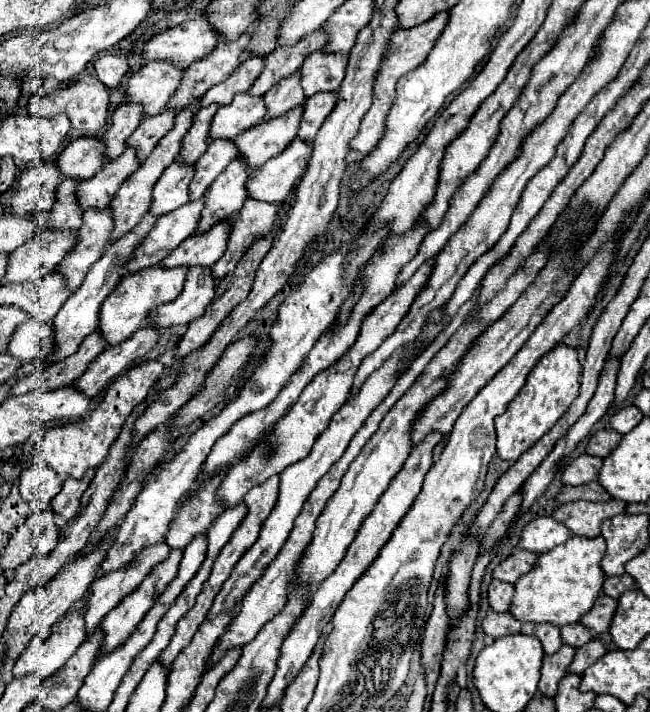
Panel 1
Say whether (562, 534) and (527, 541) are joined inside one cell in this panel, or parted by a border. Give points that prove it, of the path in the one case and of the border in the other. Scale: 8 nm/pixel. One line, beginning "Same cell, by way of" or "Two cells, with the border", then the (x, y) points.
Same cell, by way of (538, 545)

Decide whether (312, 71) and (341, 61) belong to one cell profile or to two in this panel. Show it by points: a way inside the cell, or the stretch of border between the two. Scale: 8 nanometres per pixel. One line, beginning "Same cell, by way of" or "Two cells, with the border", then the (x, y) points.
Same cell, by way of (312, 65)

